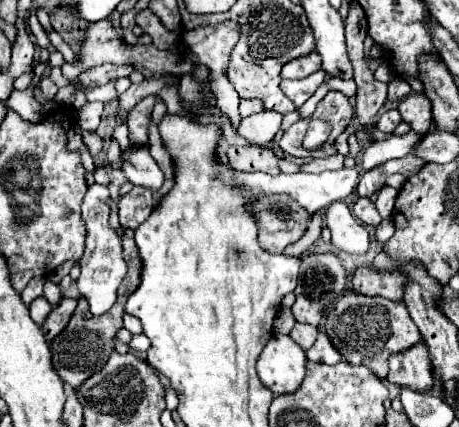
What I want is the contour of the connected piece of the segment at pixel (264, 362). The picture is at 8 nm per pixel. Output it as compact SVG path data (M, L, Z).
M276 334L264 346L258 364L258 376L276 396L294 392L306 374L306 356L304 350L294 344L286 334Z

